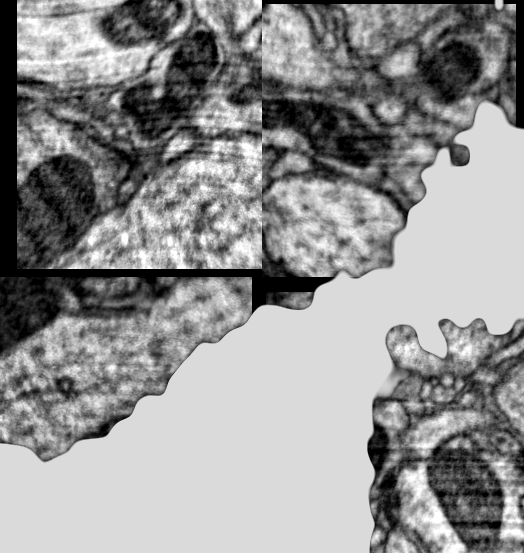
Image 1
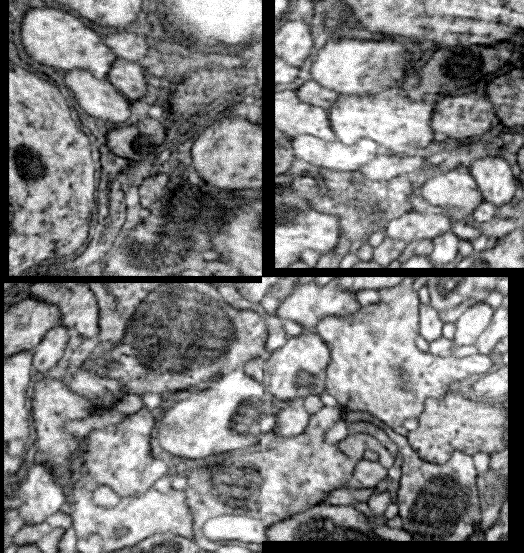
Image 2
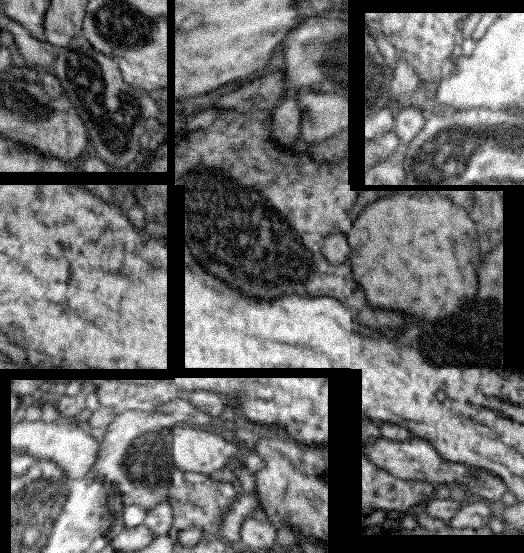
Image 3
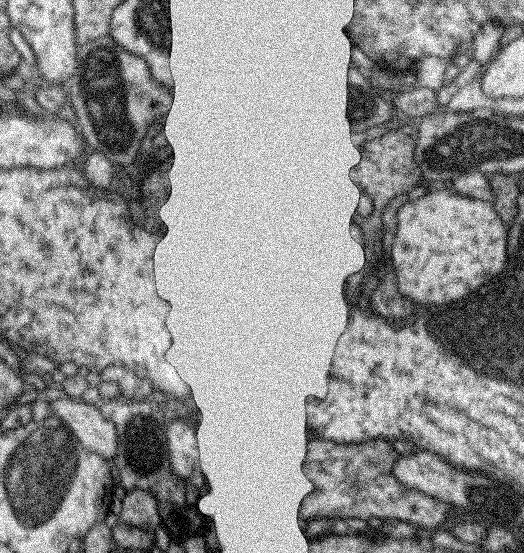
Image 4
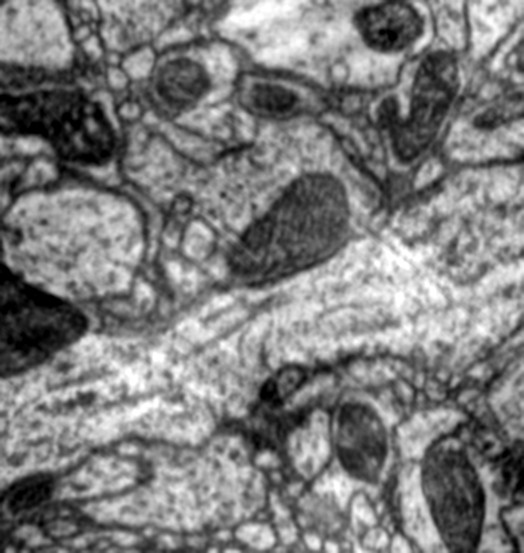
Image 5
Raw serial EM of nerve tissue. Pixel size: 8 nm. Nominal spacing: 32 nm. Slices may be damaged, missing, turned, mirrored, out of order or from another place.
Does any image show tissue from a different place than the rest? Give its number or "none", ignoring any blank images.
2

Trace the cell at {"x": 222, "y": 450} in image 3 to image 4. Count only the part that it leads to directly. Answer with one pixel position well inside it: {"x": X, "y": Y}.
{"x": 188, "y": 458}

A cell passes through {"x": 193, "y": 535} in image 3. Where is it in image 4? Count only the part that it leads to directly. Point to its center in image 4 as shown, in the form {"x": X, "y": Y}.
{"x": 194, "y": 546}

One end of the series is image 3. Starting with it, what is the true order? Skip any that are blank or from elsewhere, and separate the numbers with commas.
3, 1, 5, 4

